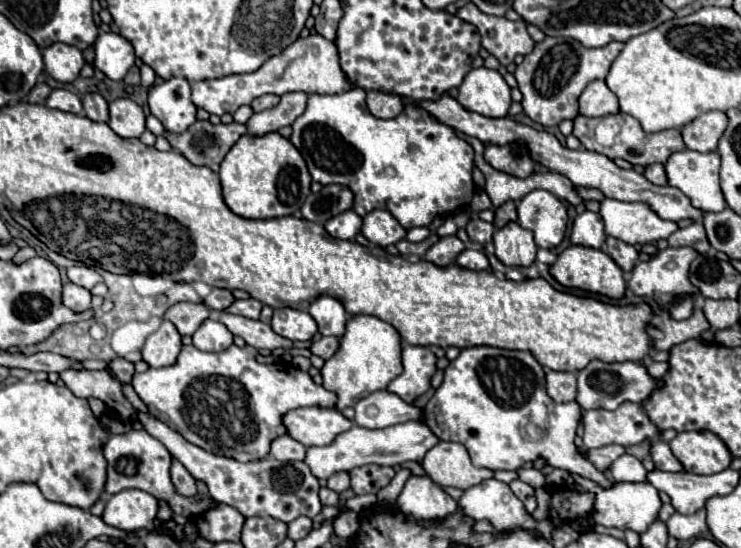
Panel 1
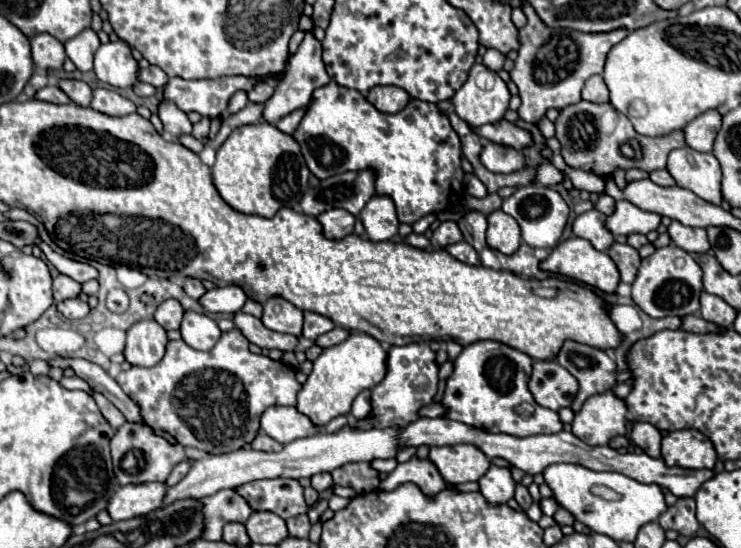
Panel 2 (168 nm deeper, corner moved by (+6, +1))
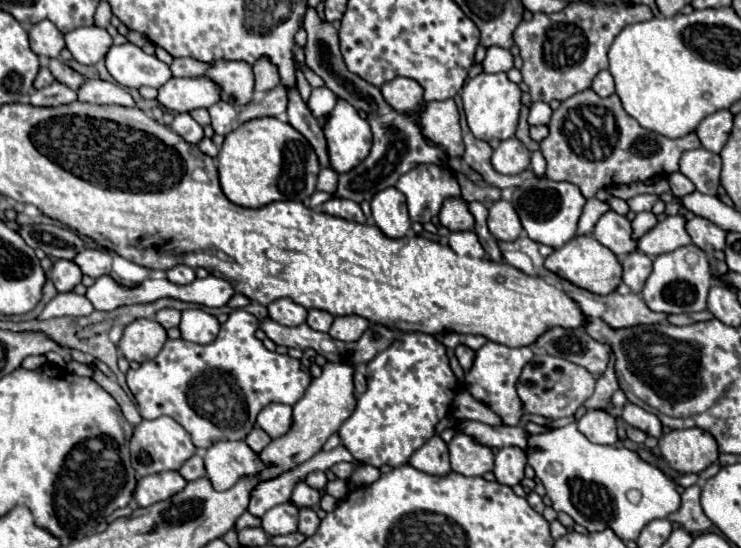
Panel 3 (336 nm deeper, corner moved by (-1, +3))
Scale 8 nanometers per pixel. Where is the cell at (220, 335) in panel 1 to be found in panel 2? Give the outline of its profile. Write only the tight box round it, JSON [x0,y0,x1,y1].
[180,312,222,350]

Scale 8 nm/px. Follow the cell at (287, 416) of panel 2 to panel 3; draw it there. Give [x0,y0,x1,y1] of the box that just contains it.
[257,404,291,438]

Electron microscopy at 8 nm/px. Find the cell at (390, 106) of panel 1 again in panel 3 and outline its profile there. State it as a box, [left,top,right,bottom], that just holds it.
[381,76,423,112]

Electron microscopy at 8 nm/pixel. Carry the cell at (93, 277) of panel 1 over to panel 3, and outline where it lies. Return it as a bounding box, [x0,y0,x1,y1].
[73,249,113,278]

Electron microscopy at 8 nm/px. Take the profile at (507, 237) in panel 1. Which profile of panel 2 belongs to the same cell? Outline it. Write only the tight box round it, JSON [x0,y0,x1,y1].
[486,210,522,254]

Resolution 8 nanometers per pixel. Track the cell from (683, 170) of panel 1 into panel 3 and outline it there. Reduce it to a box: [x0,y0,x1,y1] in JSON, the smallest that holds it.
[681,148,721,194]

